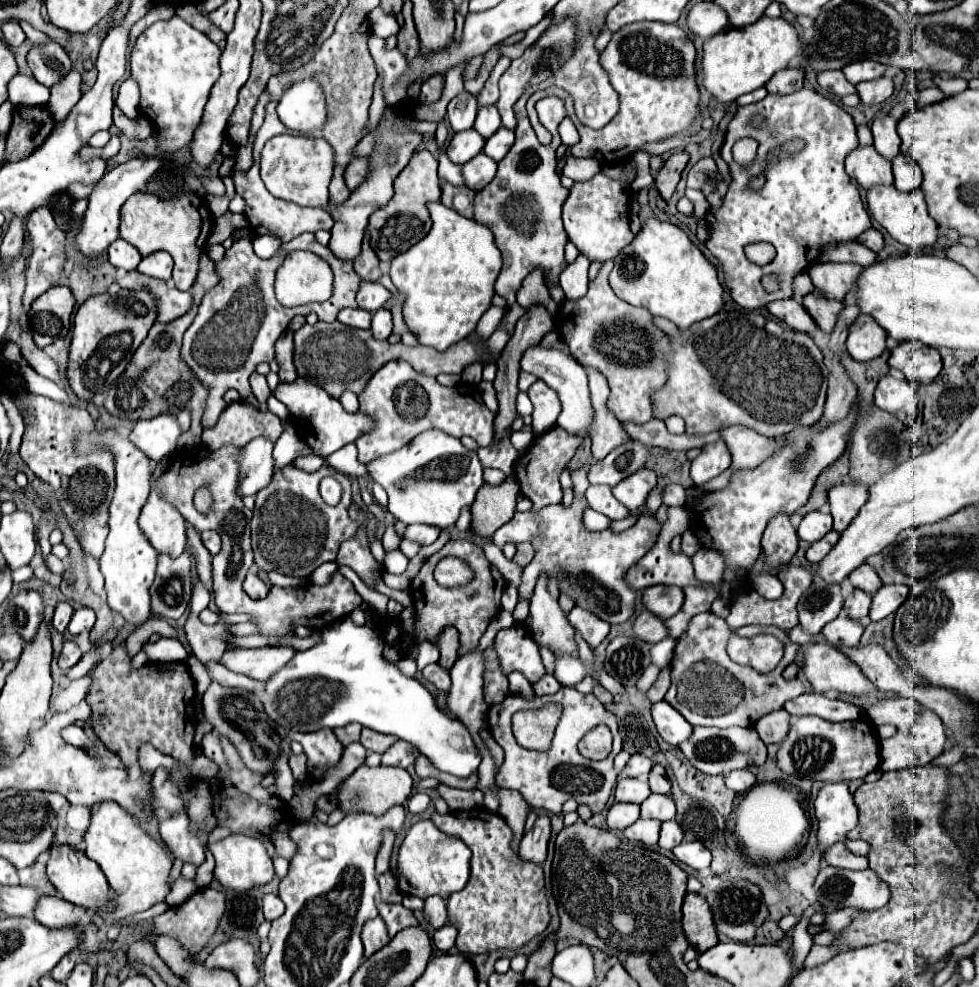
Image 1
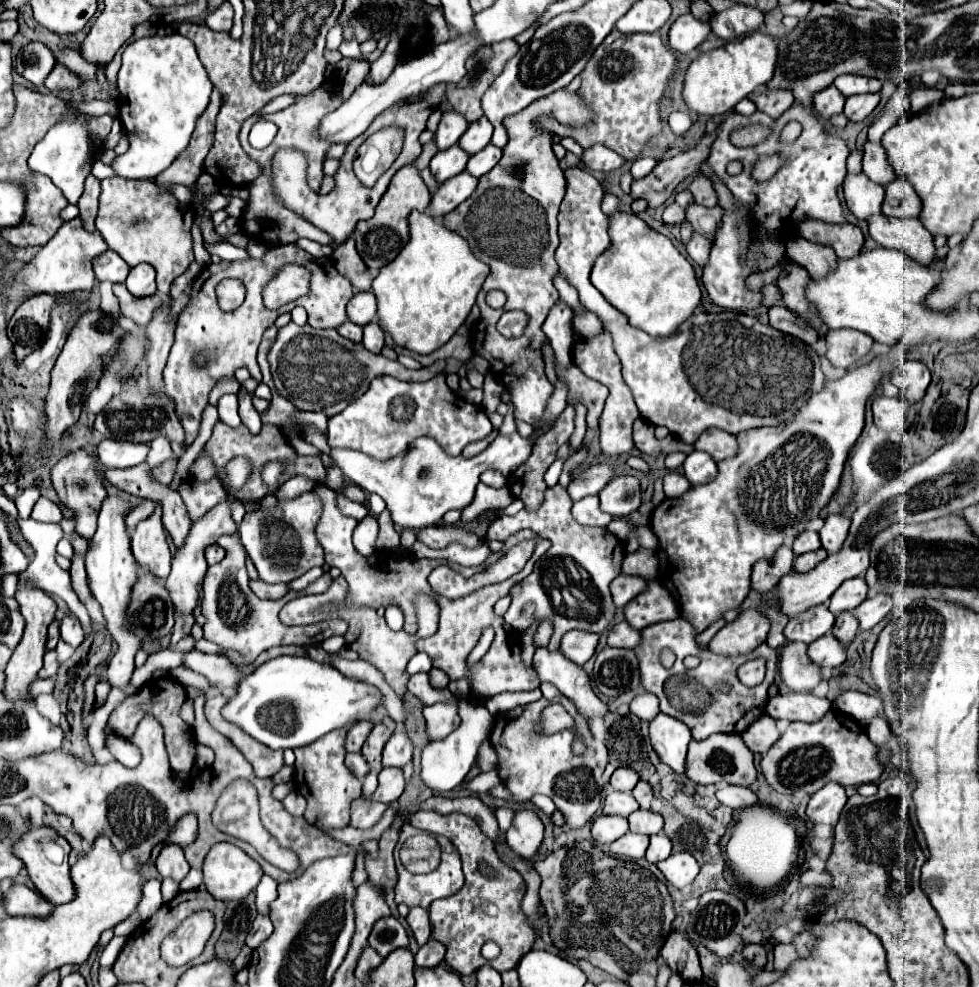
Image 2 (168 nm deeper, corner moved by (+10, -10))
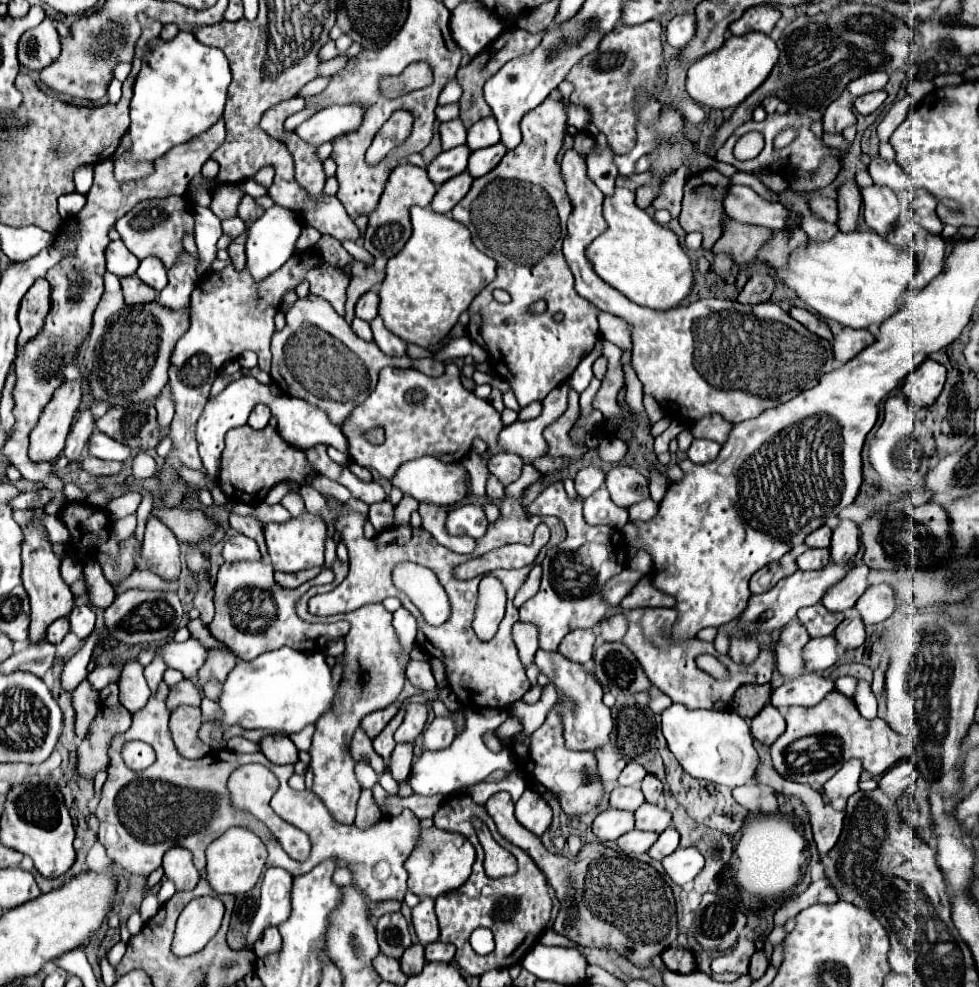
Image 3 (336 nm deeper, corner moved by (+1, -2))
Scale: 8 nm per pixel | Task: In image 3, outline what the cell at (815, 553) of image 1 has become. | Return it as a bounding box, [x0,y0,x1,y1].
[797,549,831,571]

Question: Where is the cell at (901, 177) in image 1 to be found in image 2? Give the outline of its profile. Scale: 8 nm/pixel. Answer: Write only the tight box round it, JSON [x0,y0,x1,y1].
[882,177,920,219]

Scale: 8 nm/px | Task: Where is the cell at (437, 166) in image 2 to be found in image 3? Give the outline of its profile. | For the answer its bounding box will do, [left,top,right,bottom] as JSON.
[427,145,471,187]

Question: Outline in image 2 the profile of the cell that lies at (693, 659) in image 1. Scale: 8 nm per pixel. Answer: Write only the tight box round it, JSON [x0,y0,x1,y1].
[636,619,778,741]

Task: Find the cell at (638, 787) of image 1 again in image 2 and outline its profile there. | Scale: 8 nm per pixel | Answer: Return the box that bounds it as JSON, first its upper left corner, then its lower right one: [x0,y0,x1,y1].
[604,791,640,817]

